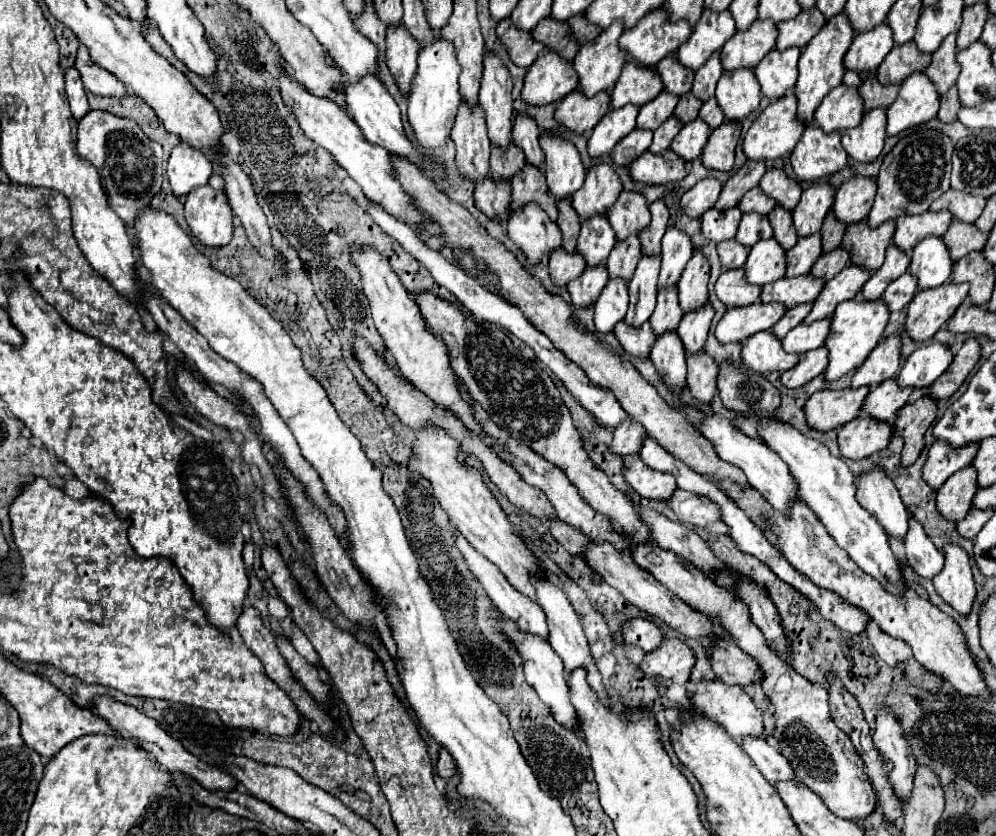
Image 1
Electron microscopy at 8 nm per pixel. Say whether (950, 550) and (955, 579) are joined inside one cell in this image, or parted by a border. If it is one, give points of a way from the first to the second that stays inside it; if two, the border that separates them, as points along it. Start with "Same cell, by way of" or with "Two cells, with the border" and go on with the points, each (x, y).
Same cell, by way of (956, 565)

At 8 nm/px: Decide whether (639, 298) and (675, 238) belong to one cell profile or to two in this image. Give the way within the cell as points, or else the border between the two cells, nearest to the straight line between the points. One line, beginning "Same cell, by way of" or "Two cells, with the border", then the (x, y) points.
Two cells, with the border (658, 290), (657, 283), (659, 280), (659, 271), (661, 268), (661, 255)

